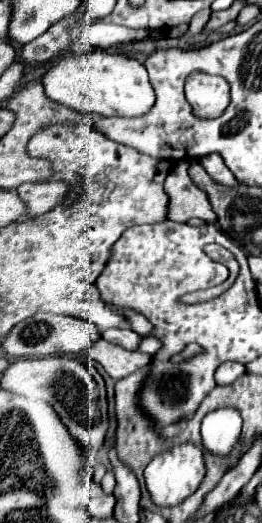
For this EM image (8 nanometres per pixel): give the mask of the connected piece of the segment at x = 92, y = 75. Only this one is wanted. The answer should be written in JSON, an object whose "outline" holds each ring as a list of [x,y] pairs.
{"outline":[[[91,50],[87,54],[65,52],[55,58],[53,66],[43,74],[43,86],[47,98],[69,106],[73,110],[91,114],[93,118],[101,116],[141,116],[153,102],[155,94],[147,78],[147,70],[133,58],[125,54],[109,54],[105,50]]]}

